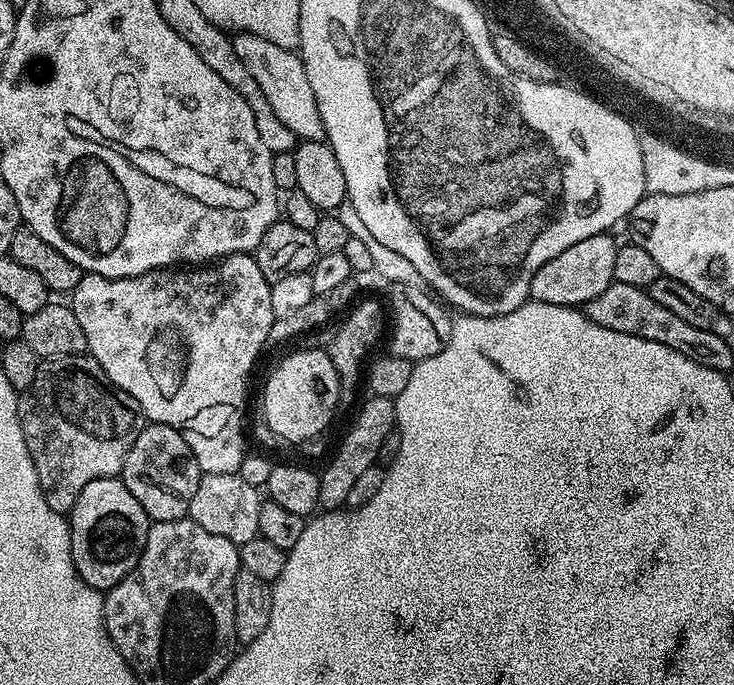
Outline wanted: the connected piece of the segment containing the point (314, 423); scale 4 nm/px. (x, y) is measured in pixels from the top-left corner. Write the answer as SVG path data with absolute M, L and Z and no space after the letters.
M304 348L301 352L292 352L272 373L264 384L264 420L268 428L276 436L289 440L292 444L300 444L303 440L312 440L319 432L328 428L332 415L337 415L340 398L340 379L338 370L334 370L334 362L327 351L321 348Z

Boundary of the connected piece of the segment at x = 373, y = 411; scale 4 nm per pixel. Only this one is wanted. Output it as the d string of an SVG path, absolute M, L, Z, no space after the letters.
M369 395L364 405L359 405L360 413L352 420L348 433L340 440L332 461L320 472L320 508L324 510L340 510L347 505L350 489L354 481L364 471L370 470L376 464L378 450L385 440L386 434L396 427L396 401L386 396Z

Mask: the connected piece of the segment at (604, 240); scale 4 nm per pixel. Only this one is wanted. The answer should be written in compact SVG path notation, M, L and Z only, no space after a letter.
M599 232L594 234L594 238L574 242L574 246L562 250L558 258L550 258L550 262L546 262L546 266L534 274L534 282L530 282L531 299L574 308L590 302L590 298L598 298L606 286L614 283L614 254L617 247L618 240L608 232Z

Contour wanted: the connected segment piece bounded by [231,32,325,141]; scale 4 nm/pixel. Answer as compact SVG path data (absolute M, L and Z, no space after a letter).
M249 32L235 33L231 42L242 66L250 70L254 82L258 82L262 94L266 94L266 102L270 102L270 110L274 110L278 122L293 132L297 141L325 139L322 114L318 114L318 102L314 98L310 78L306 78L306 66L299 51L274 46L274 42L266 42L266 38L258 38L258 34Z

